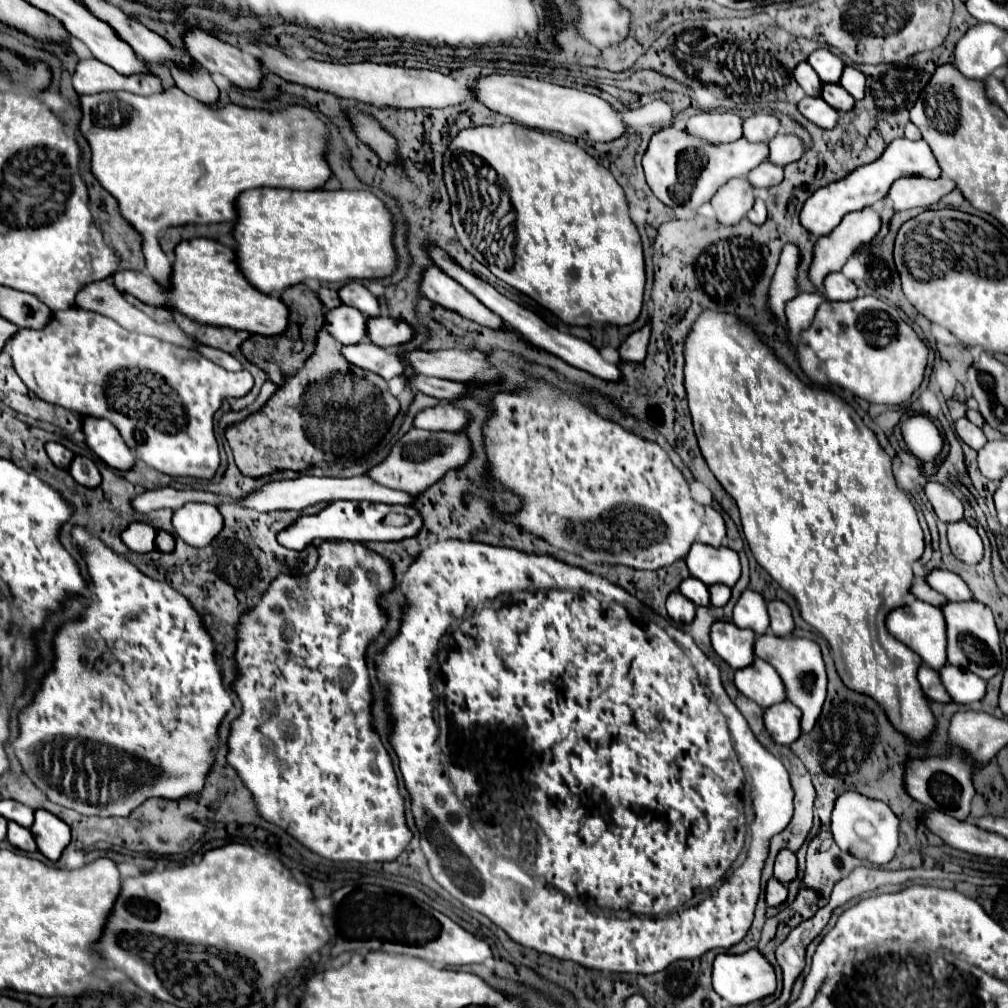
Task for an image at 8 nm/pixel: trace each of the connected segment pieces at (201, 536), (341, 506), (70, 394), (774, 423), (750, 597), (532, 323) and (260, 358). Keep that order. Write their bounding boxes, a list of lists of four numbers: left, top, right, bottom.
[[174,502,224,546],[278,500,424,550],[4,306,254,480],[684,312,936,744],[734,588,770,636],[428,248,622,382],[242,284,326,386]]

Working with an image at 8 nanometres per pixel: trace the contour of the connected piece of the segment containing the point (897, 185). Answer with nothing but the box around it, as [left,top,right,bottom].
[888,178,956,210]

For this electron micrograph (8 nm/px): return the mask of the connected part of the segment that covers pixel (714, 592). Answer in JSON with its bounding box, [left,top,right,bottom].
[710,584,730,606]

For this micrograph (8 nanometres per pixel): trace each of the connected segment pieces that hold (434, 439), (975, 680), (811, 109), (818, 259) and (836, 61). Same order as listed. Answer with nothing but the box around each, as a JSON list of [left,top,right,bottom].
[[368,428,472,494],[940,664,988,704],[798,96,838,128],[810,208,880,286],[808,48,844,82]]

